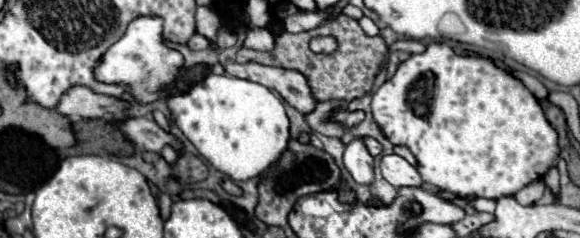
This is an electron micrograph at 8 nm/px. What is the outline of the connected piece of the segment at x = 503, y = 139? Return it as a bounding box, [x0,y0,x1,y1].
[372,43,560,201]

